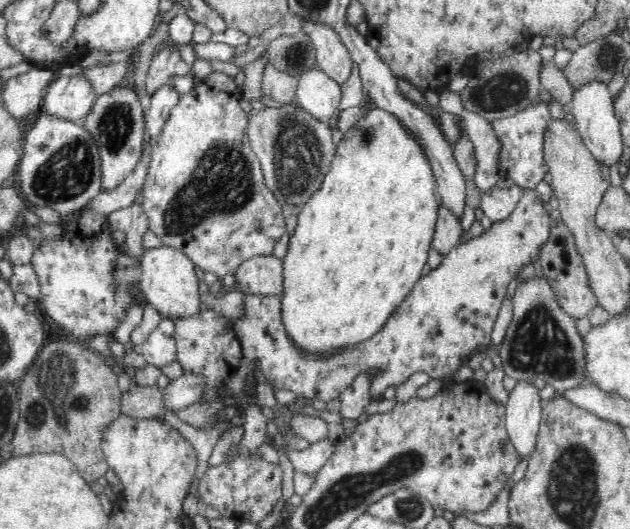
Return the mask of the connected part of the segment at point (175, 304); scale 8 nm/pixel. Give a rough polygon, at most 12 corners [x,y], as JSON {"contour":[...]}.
{"contour":[[161,246],[143,252],[143,297],[162,318],[198,315],[193,261]]}

